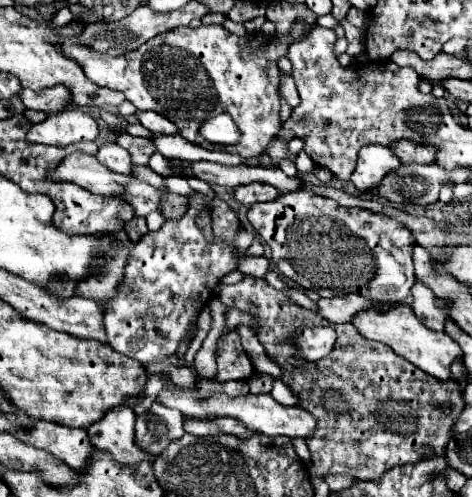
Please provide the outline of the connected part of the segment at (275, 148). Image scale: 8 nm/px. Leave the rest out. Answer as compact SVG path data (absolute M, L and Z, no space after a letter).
M271 139L271 145L267 145L267 151L265 151L267 155L269 155L269 159L271 159L271 163L275 165L275 167L279 167L279 161L281 159L291 159L291 161L295 161L295 155L287 149L287 143L285 141L281 141L281 139Z

